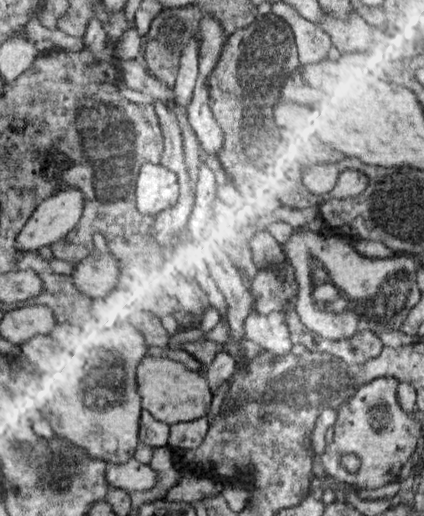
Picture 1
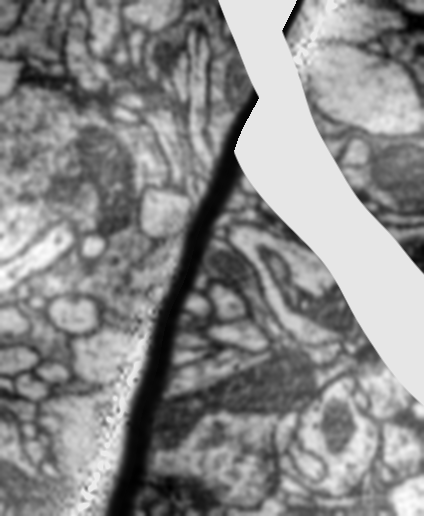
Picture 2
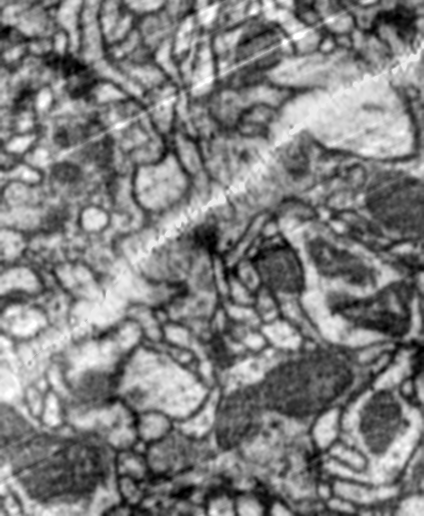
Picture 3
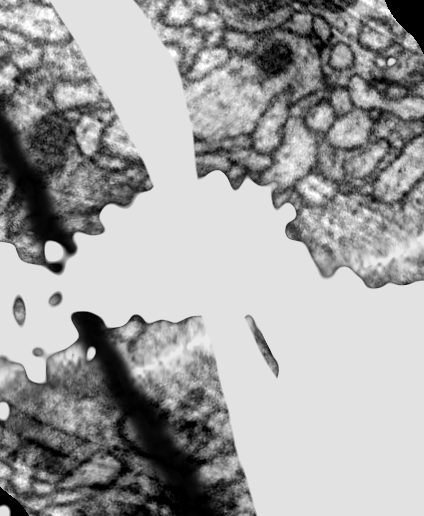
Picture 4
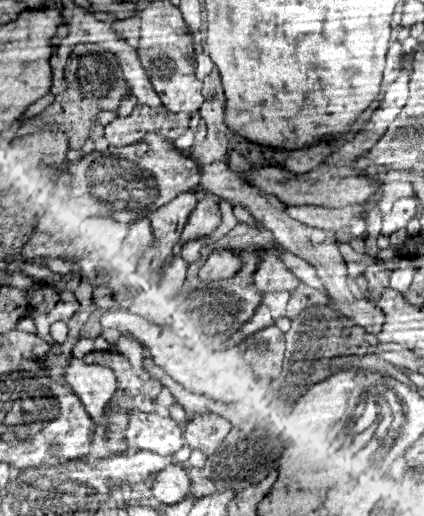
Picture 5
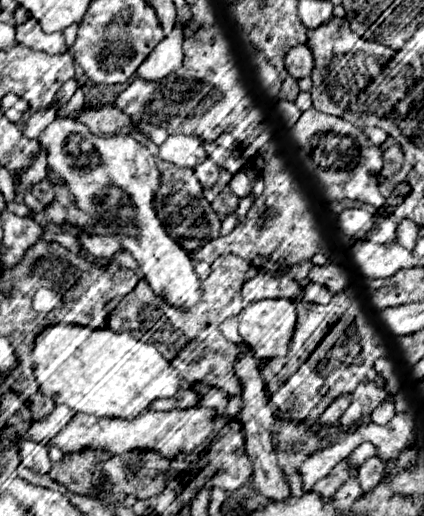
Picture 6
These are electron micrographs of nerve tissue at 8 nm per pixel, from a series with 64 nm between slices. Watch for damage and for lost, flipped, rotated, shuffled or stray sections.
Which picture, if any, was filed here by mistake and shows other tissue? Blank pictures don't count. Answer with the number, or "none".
5

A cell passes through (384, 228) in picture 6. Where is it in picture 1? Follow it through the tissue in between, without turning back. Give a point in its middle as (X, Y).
(43, 353)

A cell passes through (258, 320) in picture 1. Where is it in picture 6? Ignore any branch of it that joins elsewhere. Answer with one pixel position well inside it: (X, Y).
(184, 150)

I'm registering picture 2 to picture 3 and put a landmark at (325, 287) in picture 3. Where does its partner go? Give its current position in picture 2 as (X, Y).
(286, 287)

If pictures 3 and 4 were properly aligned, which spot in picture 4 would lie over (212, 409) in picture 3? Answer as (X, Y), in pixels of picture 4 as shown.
(83, 144)

